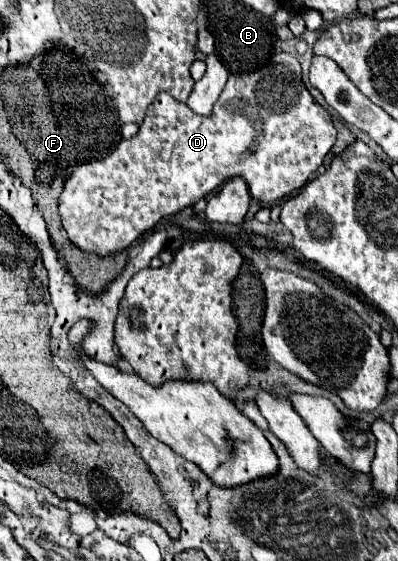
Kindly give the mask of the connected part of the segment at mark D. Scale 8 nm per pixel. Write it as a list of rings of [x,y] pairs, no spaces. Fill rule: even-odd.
[[[280,51],[272,57],[270,65],[254,73],[230,75],[210,115],[198,115],[188,109],[188,105],[174,101],[168,93],[158,93],[148,105],[144,121],[132,139],[120,141],[120,145],[108,157],[76,167],[76,171],[64,183],[64,191],[58,201],[62,227],[66,229],[72,245],[76,245],[80,251],[106,257],[126,249],[160,219],[194,205],[230,177],[242,177],[252,199],[272,205],[306,185],[310,175],[322,165],[334,141],[336,129],[332,125],[332,117],[304,87],[298,59]]]

